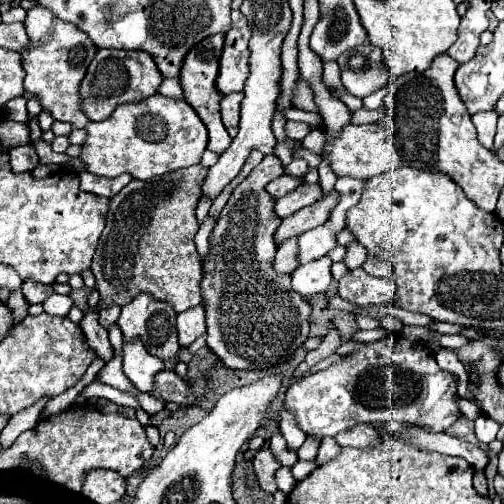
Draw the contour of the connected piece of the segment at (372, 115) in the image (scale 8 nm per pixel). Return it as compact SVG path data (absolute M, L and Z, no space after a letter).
M362 107L358 111L352 113L351 123L354 125L376 123L384 117L384 114L384 107L381 107L377 110L372 110L372 112L365 111L365 108Z

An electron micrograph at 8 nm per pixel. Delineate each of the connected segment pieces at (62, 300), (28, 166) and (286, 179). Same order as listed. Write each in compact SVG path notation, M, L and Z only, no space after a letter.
M52 294L42 302L46 314L50 316L66 316L68 310L72 308L72 298L70 296L62 296L62 294Z
M32 144L10 148L8 154L10 154L10 168L16 174L32 172L38 166L38 154L36 154L36 150L34 150Z
M280 176L280 178L276 178L276 180L272 180L268 186L266 186L266 192L272 196L272 198L282 198L282 196L286 196L288 192L292 192L294 188L298 188L298 180L294 180L292 176Z

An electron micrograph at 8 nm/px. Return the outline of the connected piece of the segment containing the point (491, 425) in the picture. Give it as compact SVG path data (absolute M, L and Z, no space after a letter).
M478 416L476 420L474 420L474 434L476 434L476 438L482 442L482 444L490 444L492 440L496 440L496 432L498 432L498 422L494 422L494 420L490 420L488 416Z

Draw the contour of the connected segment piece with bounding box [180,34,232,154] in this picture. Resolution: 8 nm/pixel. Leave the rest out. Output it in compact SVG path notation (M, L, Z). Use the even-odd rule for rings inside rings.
M224 34L202 40L202 44L198 44L198 48L194 48L194 52L190 52L190 56L186 56L186 64L182 66L182 76L180 76L184 100L196 110L196 114L200 116L200 120L204 122L204 126L208 130L208 150L218 152L218 154L222 154L232 142L232 138L228 136L228 132L220 120L222 96L218 96L218 92L214 92L214 76L218 74L218 60L222 54L222 44L224 44Z

